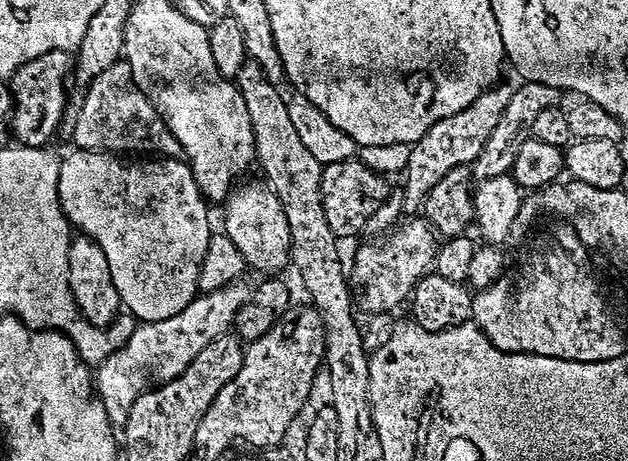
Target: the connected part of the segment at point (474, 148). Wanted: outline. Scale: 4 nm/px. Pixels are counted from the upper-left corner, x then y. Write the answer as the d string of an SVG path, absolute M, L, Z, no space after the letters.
M499 87L488 88L469 106L465 106L465 110L457 110L457 114L449 118L433 122L433 126L425 130L423 137L406 149L407 165L403 168L403 185L401 185L404 213L418 213L429 190L433 190L433 186L437 186L437 182L441 182L441 178L445 178L449 170L457 166L469 166L475 161L477 154L481 154L485 141L489 139L489 134L493 134L493 129L497 127L497 121L500 120L505 106L509 106L512 89Z

